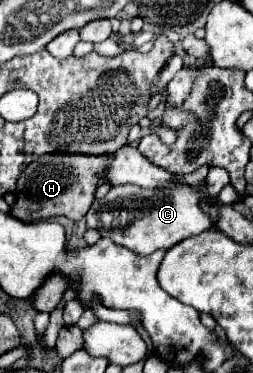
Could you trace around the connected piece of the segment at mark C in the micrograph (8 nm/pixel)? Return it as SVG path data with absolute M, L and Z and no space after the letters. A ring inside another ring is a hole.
M212 167L206 177L207 189L205 193L195 193L191 189L175 189L175 191L161 191L161 189L141 189L133 185L115 185L103 199L95 199L91 209L87 211L87 227L99 229L103 237L109 237L117 245L123 245L135 253L151 255L157 249L171 249L179 241L199 235L213 227L211 219L199 207L203 197L217 197L221 189L230 184L227 171L220 167Z

